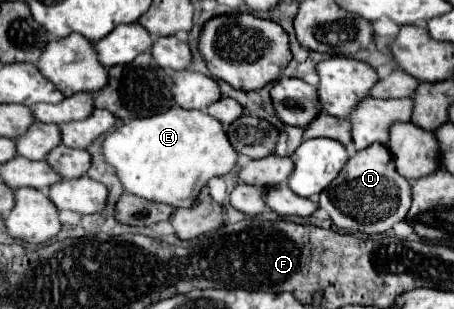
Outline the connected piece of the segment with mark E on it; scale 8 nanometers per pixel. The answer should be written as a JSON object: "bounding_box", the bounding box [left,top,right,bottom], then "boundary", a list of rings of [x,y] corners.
{"bounding_box":[102,106,238,208],"boundary":[[[180,106],[118,126],[104,138],[102,156],[104,162],[116,170],[128,194],[172,208],[190,208],[202,186],[206,186],[210,178],[230,172],[238,158],[224,126],[216,118],[204,110],[184,110]]]}

